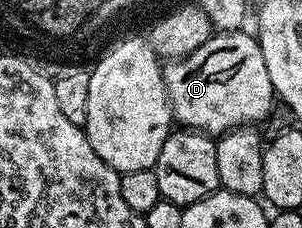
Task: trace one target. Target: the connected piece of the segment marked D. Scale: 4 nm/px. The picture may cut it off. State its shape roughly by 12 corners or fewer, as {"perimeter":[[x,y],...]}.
{"perimeter":[[217,31],[164,66],[173,116],[224,135],[275,94],[252,32]]}

